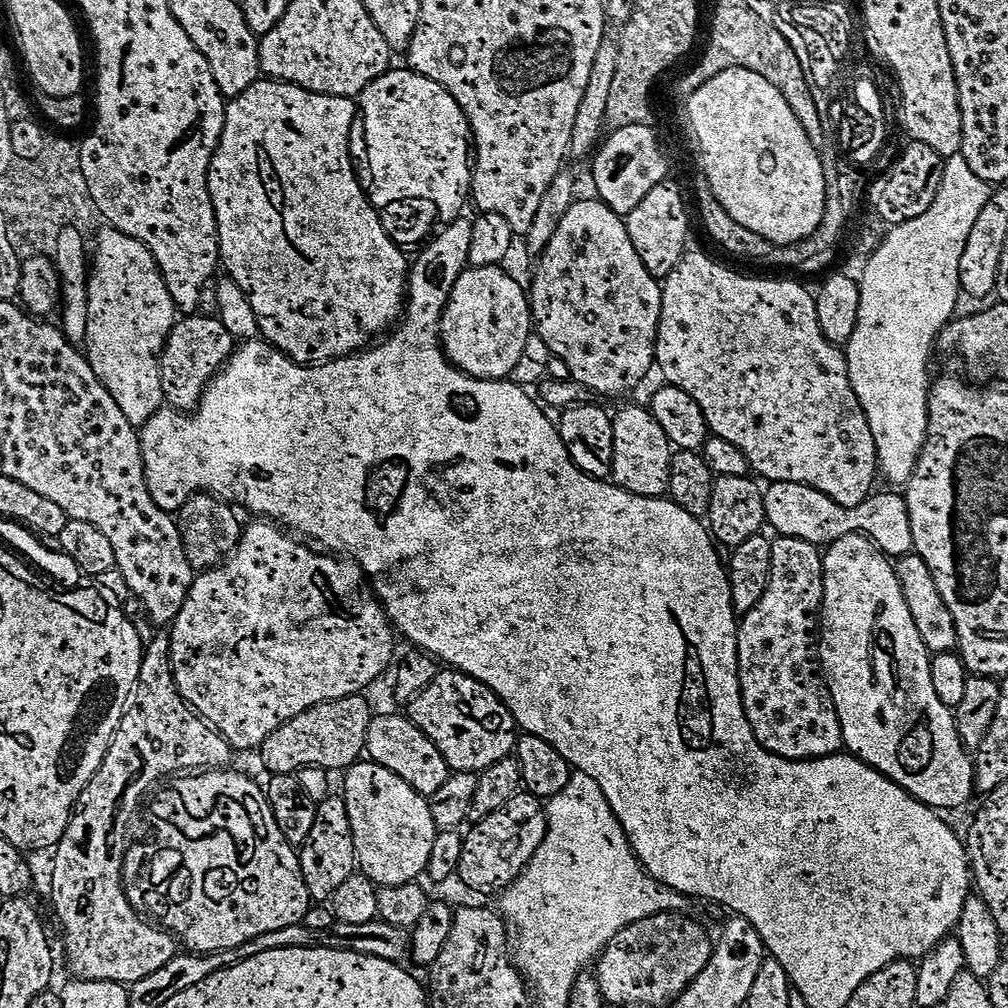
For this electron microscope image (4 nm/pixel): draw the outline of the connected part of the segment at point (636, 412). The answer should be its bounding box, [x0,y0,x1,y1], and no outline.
[611,407,674,497]

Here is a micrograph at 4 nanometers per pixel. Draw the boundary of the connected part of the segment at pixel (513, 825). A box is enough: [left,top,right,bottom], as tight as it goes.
[457,792,548,894]

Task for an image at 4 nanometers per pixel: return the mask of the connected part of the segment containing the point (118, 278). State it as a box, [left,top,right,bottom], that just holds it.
[84,226,178,428]

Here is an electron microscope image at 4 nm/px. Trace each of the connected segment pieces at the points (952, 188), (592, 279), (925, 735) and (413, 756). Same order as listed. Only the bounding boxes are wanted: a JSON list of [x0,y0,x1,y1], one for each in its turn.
[[846,154,994,486],[530,198,662,396],[818,534,976,810],[366,714,450,798]]

